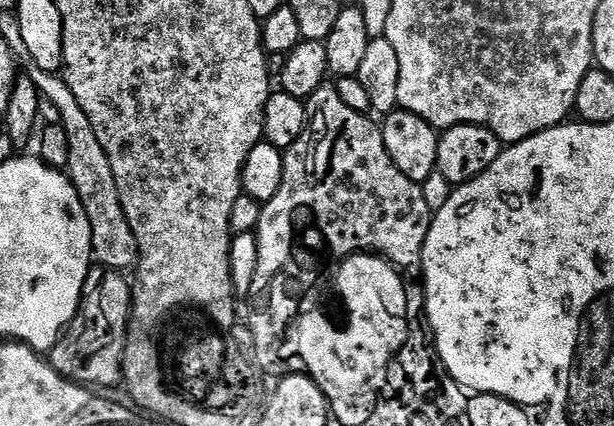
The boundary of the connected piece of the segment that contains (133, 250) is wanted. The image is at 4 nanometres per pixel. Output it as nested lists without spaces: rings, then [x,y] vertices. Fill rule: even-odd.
[[[31,61],[25,63],[24,74],[31,78],[41,97],[54,105],[58,113],[57,121],[64,128],[64,136],[68,136],[68,164],[65,173],[80,196],[80,204],[84,204],[84,212],[88,216],[88,224],[92,228],[93,261],[98,262],[110,272],[126,272],[138,261],[138,245],[136,236],[132,236],[132,224],[128,224],[128,216],[124,216],[124,208],[120,204],[120,192],[116,192],[116,176],[112,176],[112,164],[108,164],[108,156],[104,148],[100,148],[100,140],[96,140],[96,132],[92,129],[92,120],[84,108],[72,96],[72,88],[58,74],[44,72]]]

